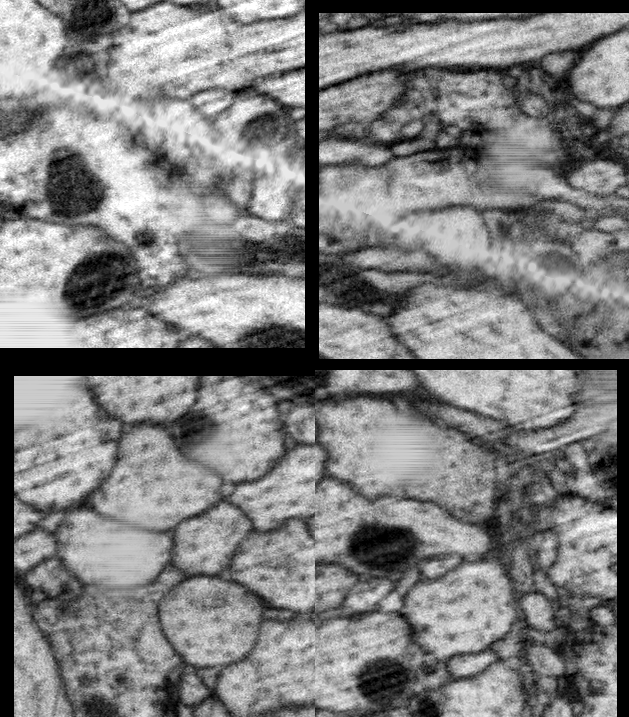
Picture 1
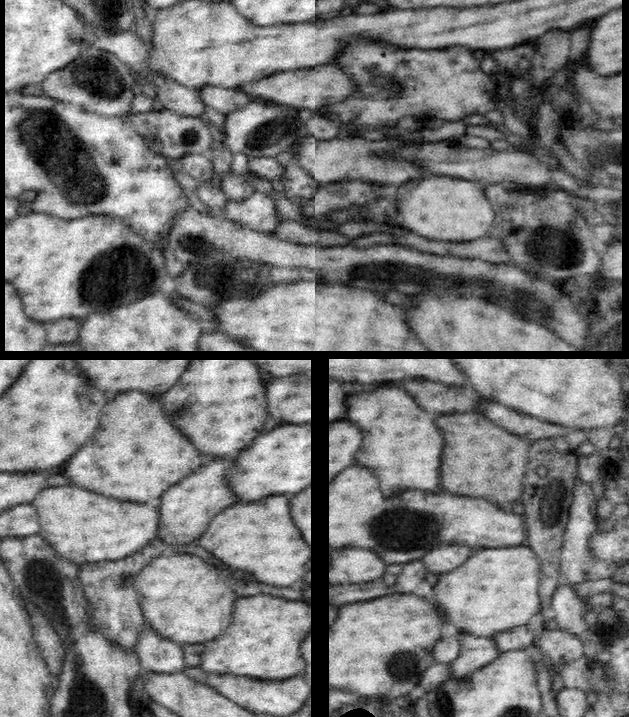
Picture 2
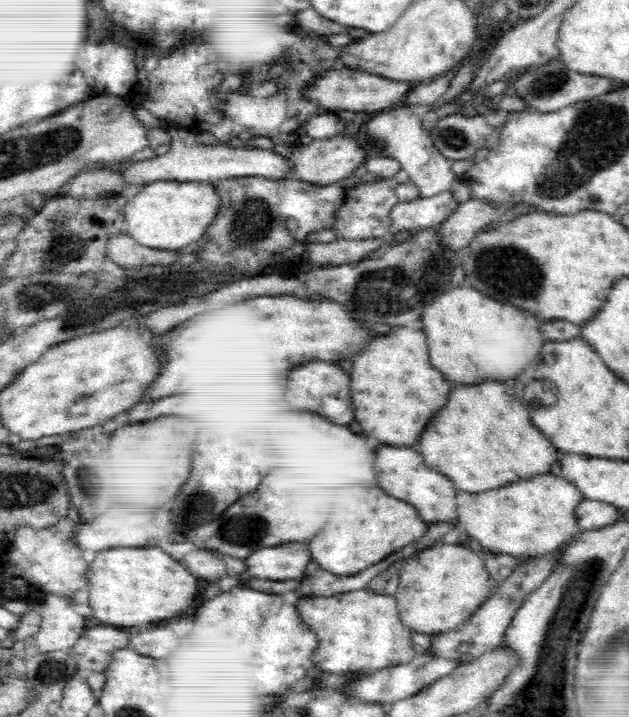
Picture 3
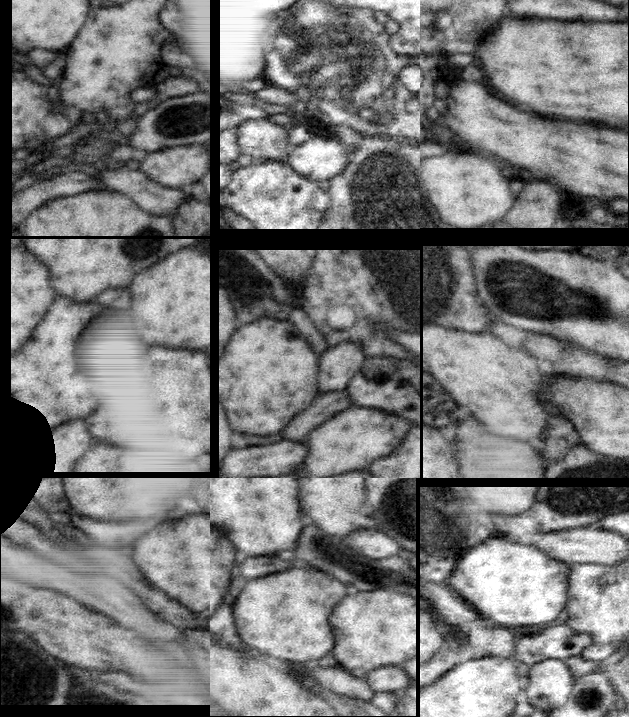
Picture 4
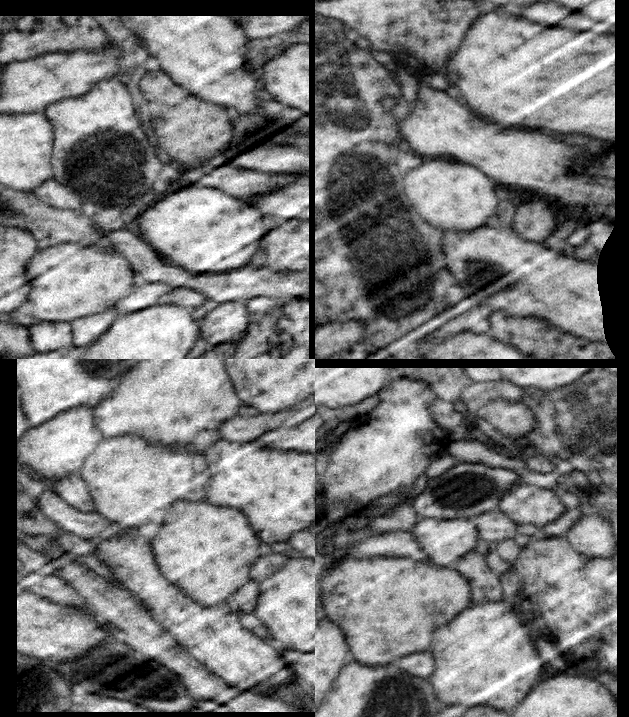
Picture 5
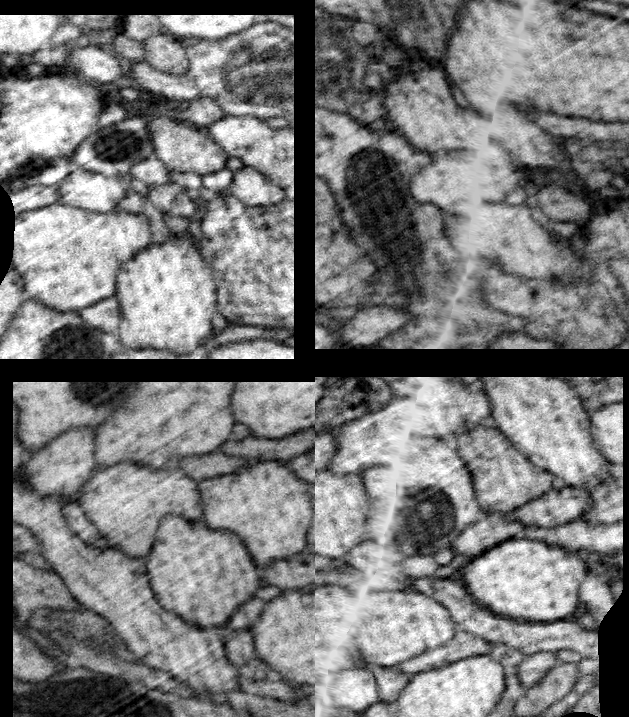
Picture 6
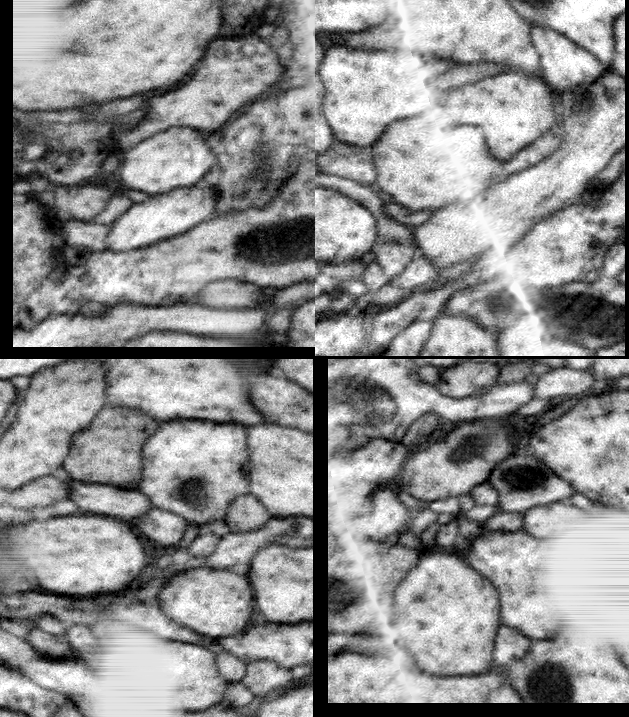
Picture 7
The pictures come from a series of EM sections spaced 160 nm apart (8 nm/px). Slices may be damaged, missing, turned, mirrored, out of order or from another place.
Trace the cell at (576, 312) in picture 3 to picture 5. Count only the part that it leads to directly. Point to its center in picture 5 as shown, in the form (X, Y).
(389, 606)

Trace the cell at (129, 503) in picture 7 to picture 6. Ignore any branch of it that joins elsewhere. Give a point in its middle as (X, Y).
(560, 506)

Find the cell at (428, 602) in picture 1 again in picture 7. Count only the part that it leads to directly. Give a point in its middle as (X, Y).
(98, 556)

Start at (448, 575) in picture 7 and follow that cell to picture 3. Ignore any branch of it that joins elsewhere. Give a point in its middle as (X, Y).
(470, 341)

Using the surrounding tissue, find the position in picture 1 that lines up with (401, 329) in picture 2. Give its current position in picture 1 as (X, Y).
(420, 352)

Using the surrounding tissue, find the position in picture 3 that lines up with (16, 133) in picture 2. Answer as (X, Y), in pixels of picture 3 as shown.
(617, 141)

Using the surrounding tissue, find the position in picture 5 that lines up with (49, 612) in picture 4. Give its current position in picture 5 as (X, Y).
(64, 619)

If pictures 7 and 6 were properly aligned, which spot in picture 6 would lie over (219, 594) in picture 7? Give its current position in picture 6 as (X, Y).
(398, 615)

